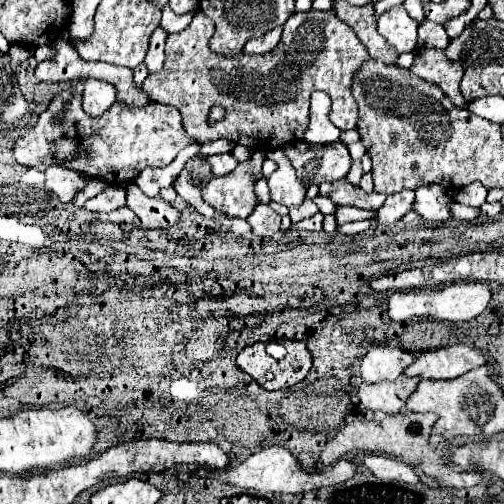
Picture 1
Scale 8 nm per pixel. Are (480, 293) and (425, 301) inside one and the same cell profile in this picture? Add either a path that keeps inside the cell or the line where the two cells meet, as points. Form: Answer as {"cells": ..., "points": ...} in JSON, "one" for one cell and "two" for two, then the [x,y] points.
{"cells":"one","points":[[453,302]]}

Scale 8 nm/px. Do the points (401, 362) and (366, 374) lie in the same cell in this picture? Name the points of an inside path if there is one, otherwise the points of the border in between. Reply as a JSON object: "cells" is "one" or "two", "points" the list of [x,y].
{"cells":"one","points":[[383,367]]}

